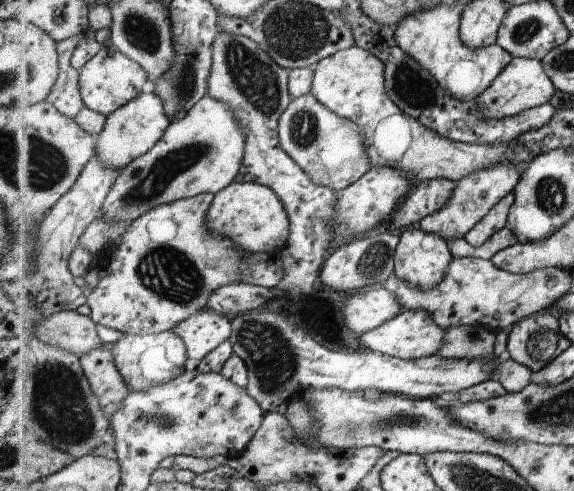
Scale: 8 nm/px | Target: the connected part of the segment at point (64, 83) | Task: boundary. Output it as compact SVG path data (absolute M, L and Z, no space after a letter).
M89 30L86 34L57 43L61 73L47 100L53 103L62 114L72 119L82 112L85 102L81 93L81 72L73 66L71 60L78 44L88 33L96 36L95 31Z

